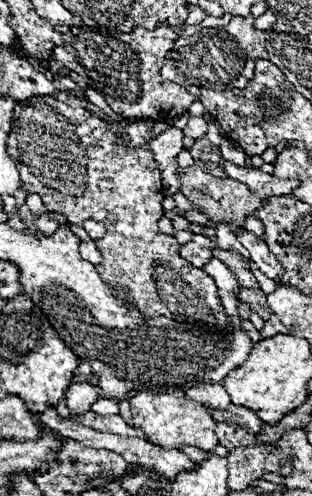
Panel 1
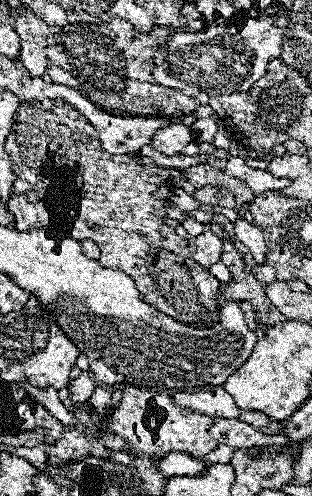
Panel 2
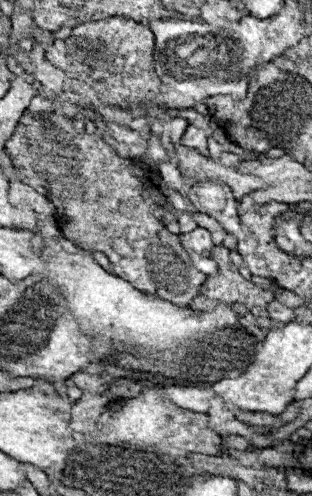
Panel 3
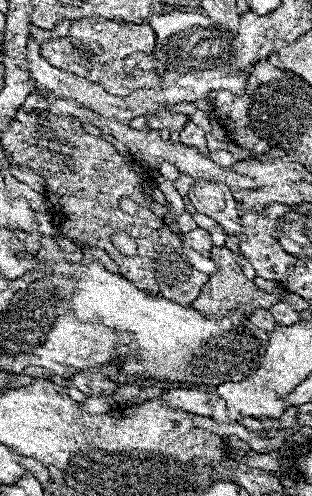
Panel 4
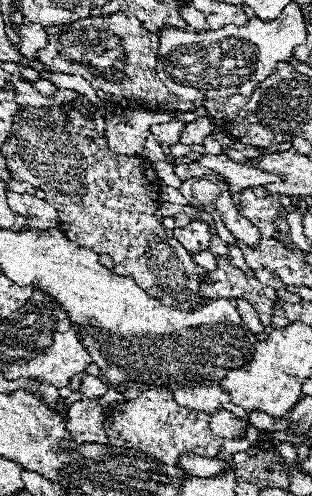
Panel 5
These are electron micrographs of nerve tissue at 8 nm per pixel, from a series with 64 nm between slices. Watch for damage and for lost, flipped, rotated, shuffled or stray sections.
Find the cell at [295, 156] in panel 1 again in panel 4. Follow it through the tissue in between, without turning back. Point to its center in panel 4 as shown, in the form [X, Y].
[276, 181]

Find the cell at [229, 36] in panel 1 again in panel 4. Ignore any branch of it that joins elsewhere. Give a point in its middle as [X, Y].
[197, 57]

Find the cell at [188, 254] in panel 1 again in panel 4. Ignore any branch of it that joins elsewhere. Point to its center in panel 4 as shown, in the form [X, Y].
[200, 239]

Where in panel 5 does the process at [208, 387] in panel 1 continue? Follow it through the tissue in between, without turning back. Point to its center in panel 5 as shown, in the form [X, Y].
[207, 399]

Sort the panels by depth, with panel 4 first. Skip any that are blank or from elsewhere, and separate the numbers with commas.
4, 3, 5, 2, 1

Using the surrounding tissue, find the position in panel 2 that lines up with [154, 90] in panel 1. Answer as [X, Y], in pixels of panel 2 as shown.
[148, 89]

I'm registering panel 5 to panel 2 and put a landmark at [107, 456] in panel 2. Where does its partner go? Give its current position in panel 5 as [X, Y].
[114, 451]

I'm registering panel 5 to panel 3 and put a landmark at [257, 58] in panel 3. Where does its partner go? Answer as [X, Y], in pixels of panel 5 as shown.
[266, 59]

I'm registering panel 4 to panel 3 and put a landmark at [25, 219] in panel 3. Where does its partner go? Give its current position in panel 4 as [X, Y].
[20, 218]

